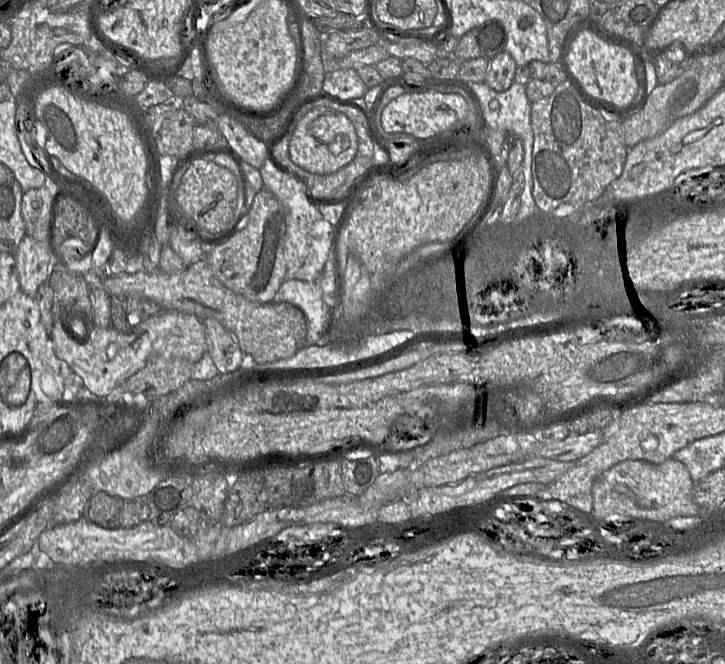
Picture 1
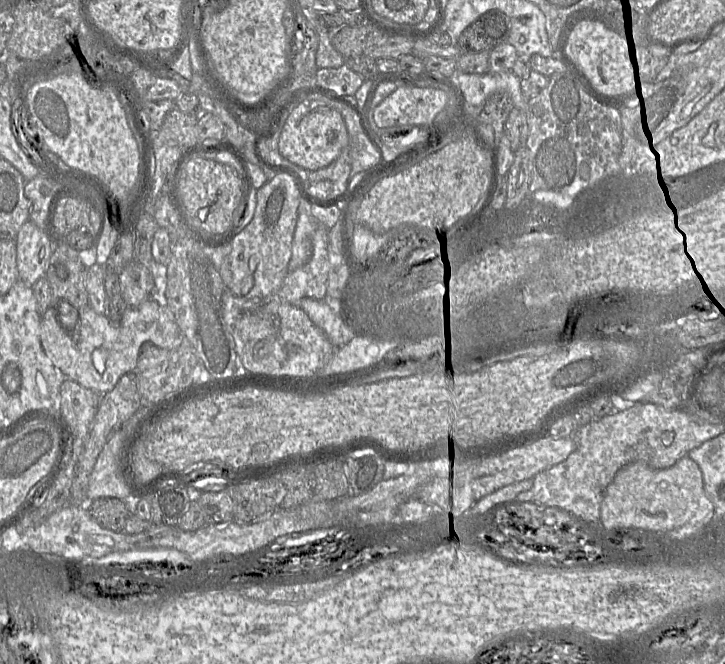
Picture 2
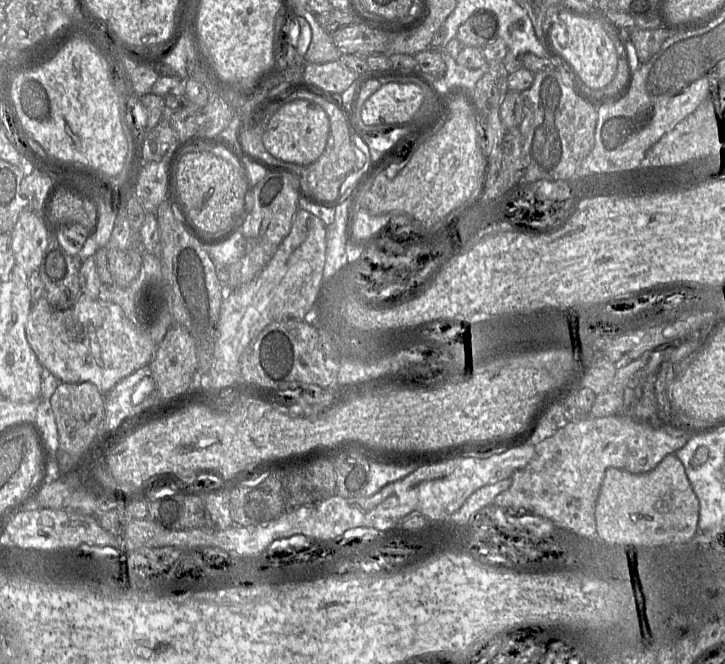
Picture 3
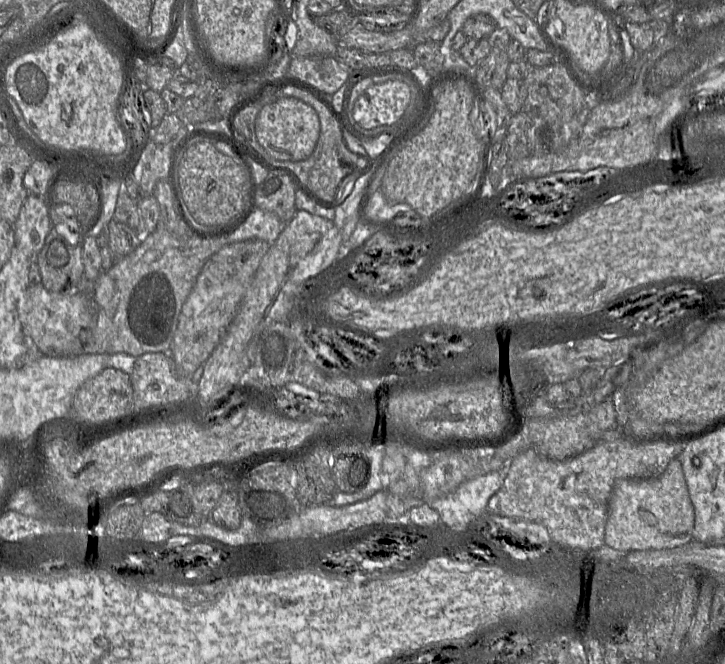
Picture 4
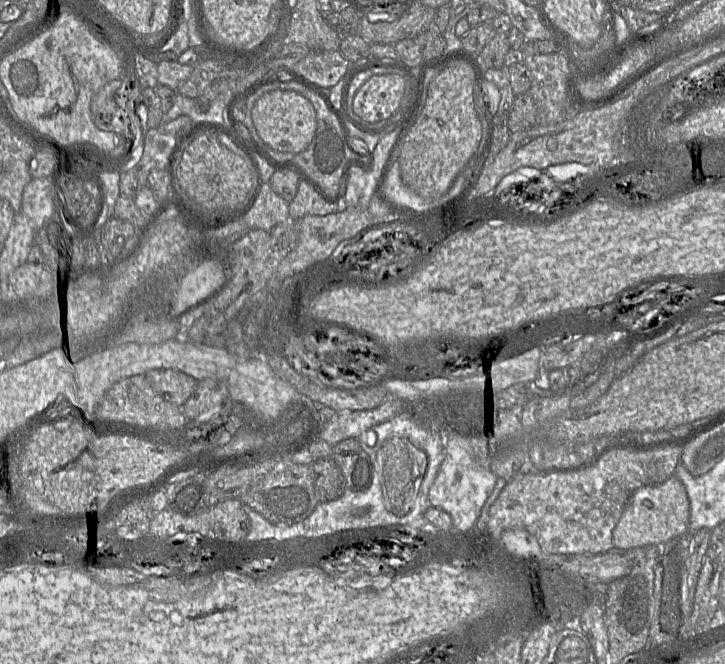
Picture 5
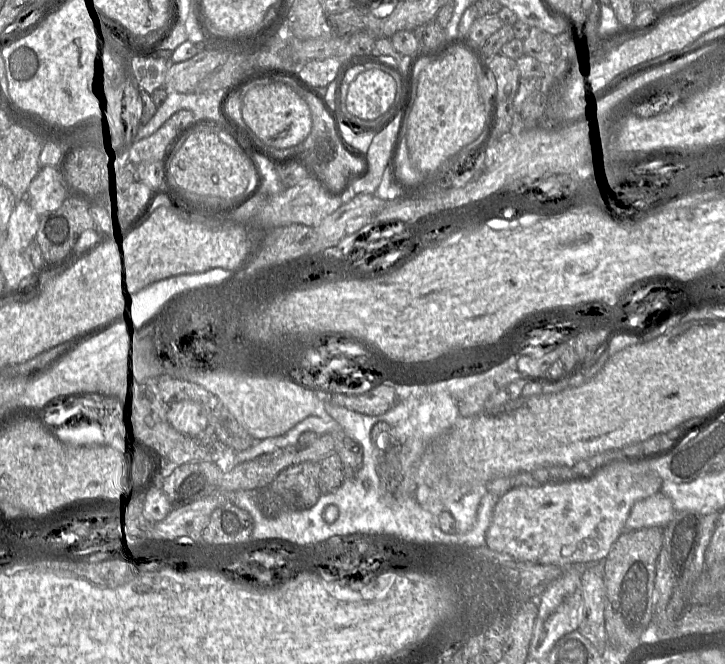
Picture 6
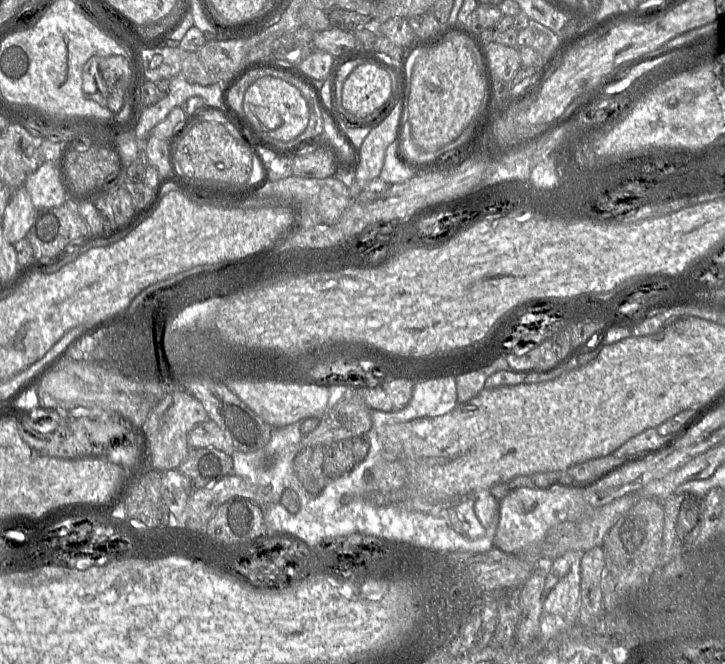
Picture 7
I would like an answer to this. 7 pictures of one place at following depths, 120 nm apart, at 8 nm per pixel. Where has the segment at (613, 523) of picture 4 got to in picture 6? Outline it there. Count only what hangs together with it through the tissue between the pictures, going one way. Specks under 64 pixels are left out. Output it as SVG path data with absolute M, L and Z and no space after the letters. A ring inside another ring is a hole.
M658 492L646 499L637 501L626 520L624 531L641 528L665 527L674 517L672 501Z

